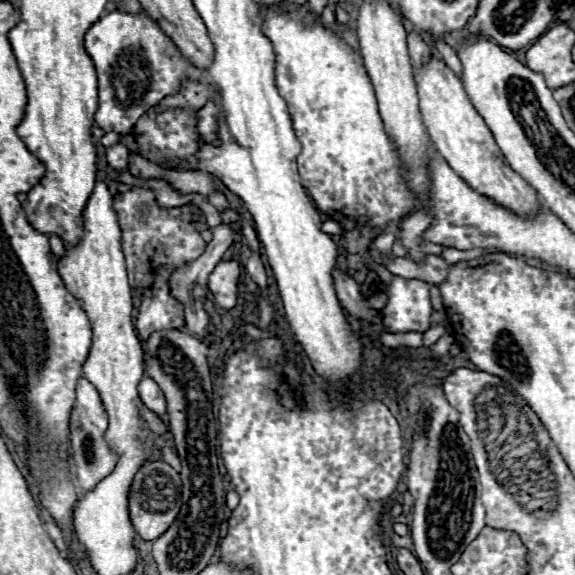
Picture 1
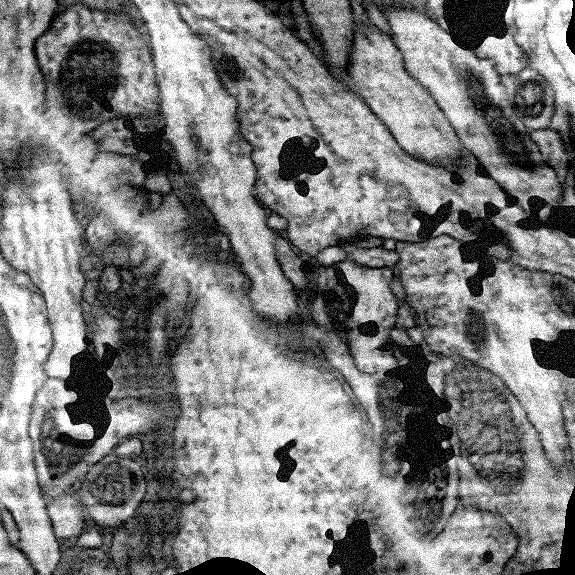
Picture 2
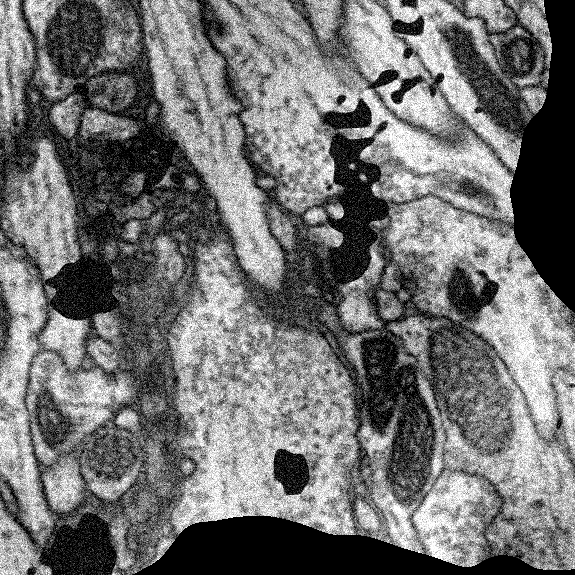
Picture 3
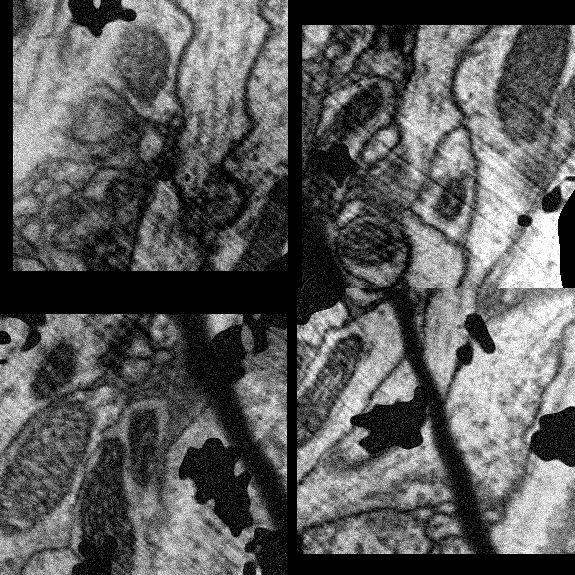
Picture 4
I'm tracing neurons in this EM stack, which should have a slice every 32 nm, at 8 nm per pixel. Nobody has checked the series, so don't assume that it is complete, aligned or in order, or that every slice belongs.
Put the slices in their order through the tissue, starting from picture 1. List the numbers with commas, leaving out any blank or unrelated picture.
1, 4, 3, 2

